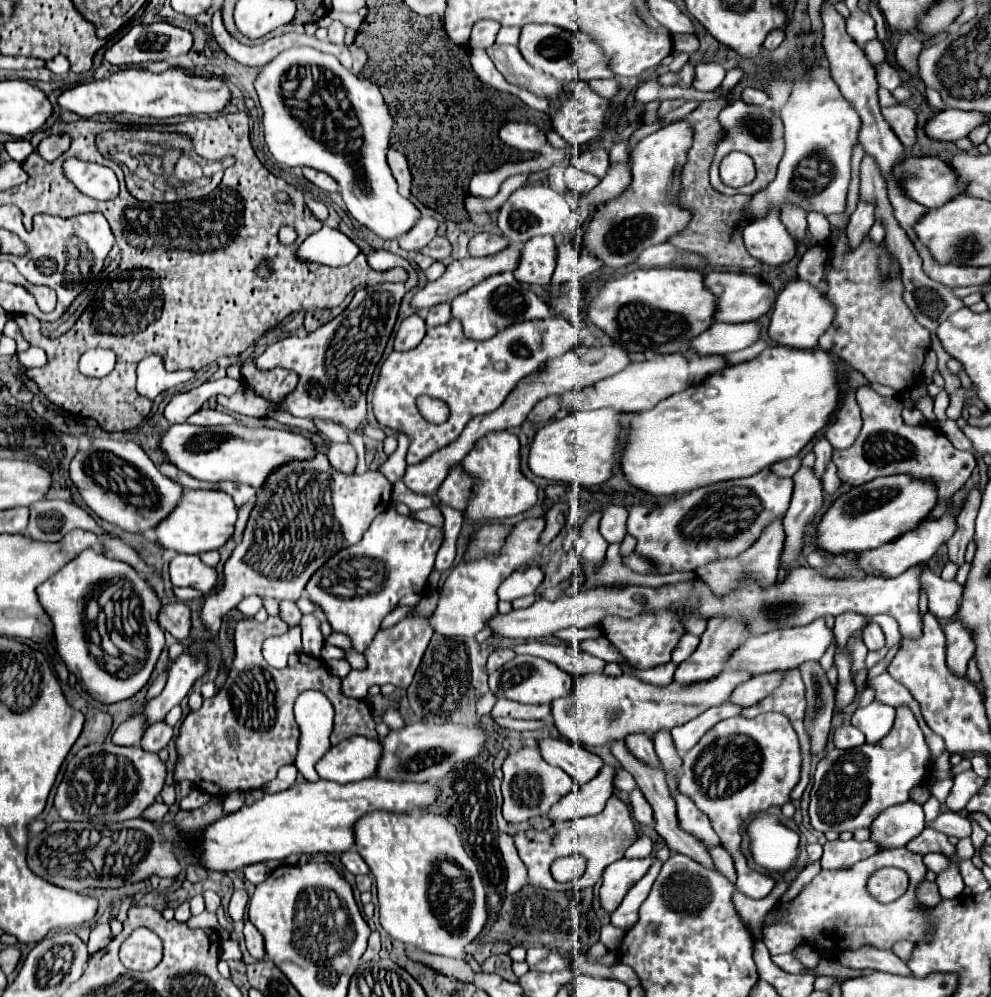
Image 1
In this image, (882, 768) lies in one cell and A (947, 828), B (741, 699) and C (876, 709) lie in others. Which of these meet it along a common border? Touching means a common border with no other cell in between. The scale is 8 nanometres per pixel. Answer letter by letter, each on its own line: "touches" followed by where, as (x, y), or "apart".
A: apart
B: apart
C: touches (887, 733)

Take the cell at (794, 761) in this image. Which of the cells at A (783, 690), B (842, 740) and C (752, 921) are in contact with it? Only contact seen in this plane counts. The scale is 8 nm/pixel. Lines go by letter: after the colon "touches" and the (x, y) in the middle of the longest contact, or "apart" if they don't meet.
A: touches (796, 735)
B: apart
C: touches (757, 898)

